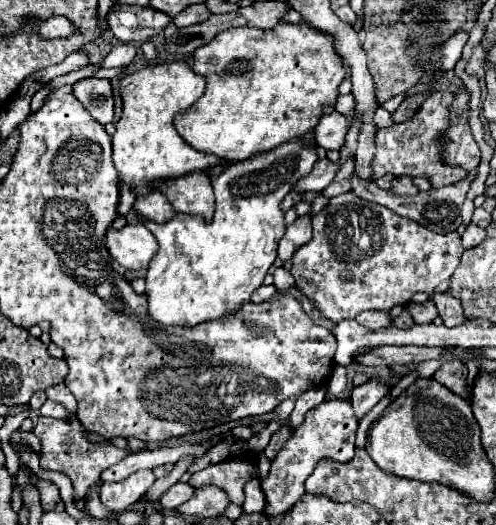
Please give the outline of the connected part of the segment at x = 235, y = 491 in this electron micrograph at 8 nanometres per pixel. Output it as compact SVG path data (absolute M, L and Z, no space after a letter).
M227 457L225 461L217 463L217 465L211 465L199 473L193 473L191 479L189 479L189 485L199 489L199 487L205 487L205 485L215 485L215 487L221 487L227 495L229 495L229 501L235 503L235 505L241 505L243 503L243 485L251 479L251 471L255 467L255 459L251 457Z

